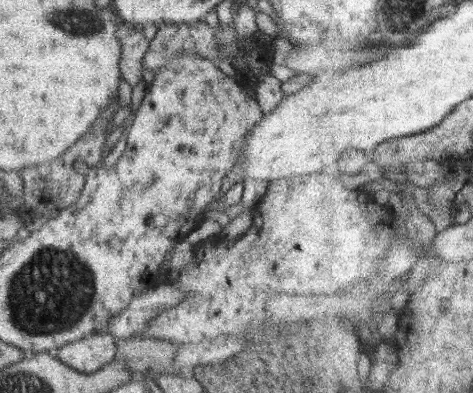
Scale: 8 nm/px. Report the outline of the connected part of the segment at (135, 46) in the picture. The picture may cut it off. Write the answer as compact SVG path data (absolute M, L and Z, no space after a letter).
M122 24L115 34L122 44L122 57L120 57L122 79L134 87L143 80L143 58L149 49L150 41L144 36L142 29L126 24Z

